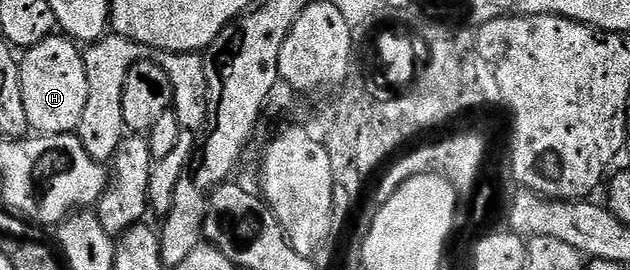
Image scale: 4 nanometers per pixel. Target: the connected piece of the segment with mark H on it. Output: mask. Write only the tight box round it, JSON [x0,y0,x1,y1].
[19,35,90,135]

